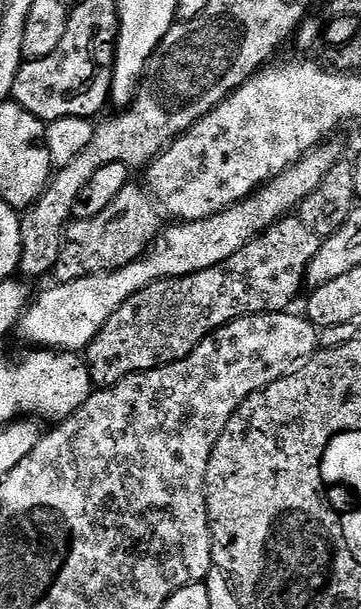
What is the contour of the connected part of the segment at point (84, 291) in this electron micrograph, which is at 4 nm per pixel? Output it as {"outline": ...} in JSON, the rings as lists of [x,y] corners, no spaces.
{"outline":[[[331,146],[316,147],[288,171],[282,171],[277,178],[264,183],[251,198],[242,199],[213,217],[192,223],[179,221],[171,225],[175,227],[168,226],[159,232],[150,249],[140,259],[121,269],[81,277],[68,283],[56,282],[55,287],[48,291],[40,295],[38,292],[19,320],[18,334],[23,334],[27,345],[39,349],[82,352],[91,344],[93,337],[101,333],[105,321],[109,321],[109,317],[113,317],[113,313],[117,313],[117,309],[121,309],[129,297],[141,293],[141,289],[162,279],[201,273],[205,269],[213,269],[213,265],[221,261],[229,261],[229,257],[233,257],[233,253],[241,250],[250,239],[262,235],[274,223],[294,212],[303,199],[309,197],[317,185],[321,185],[325,173],[329,173],[329,169],[340,162],[338,149]]]}

